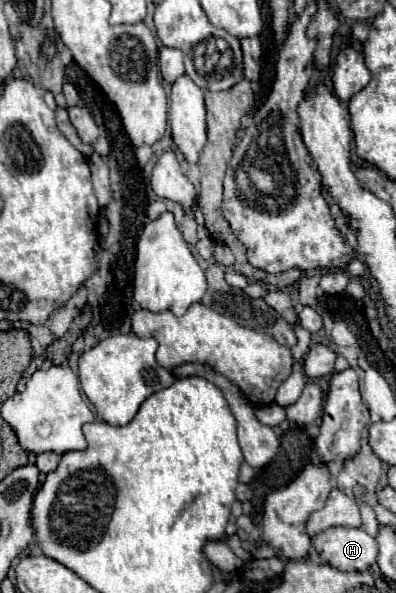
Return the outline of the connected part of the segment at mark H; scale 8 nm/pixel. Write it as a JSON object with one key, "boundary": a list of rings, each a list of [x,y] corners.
{"boundary":[[[329,528],[313,538],[313,546],[323,562],[341,572],[363,572],[375,564],[379,554],[377,540],[361,528]]]}

